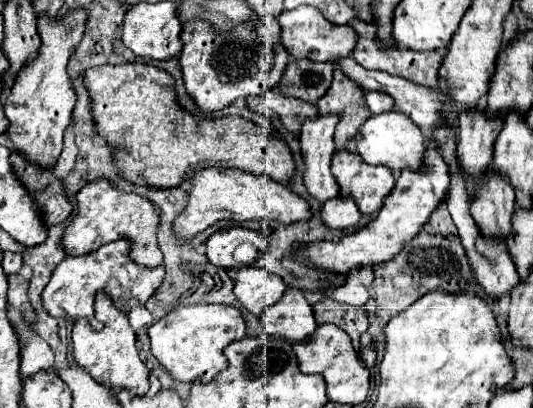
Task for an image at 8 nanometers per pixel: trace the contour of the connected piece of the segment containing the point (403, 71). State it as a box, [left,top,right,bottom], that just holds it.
[352,22,442,90]

